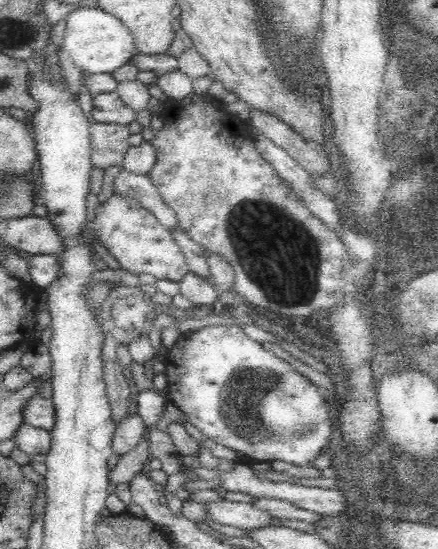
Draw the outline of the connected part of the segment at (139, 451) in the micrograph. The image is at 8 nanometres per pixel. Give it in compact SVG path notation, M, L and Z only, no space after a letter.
M145 432L144 437L135 448L120 456L117 466L109 472L108 479L117 485L123 482L128 483L130 480L133 480L135 474L147 470L152 458L149 447L150 440L148 439L148 432Z

